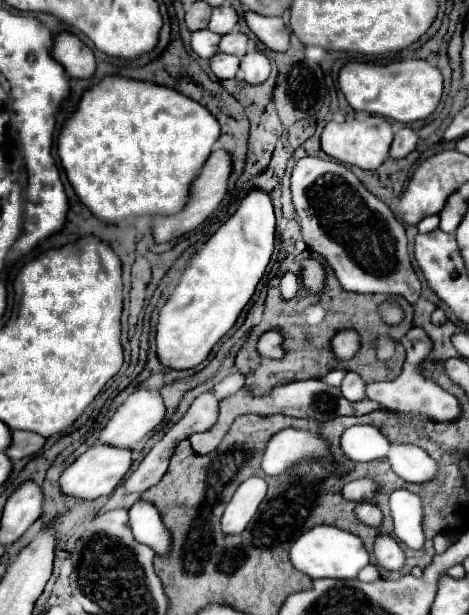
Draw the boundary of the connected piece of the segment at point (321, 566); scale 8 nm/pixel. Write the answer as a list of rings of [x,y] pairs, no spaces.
[[[315,525],[295,539],[295,543],[289,549],[289,559],[297,571],[309,575],[311,579],[355,579],[357,573],[369,563],[369,553],[365,551],[363,541],[357,535],[331,525]]]

